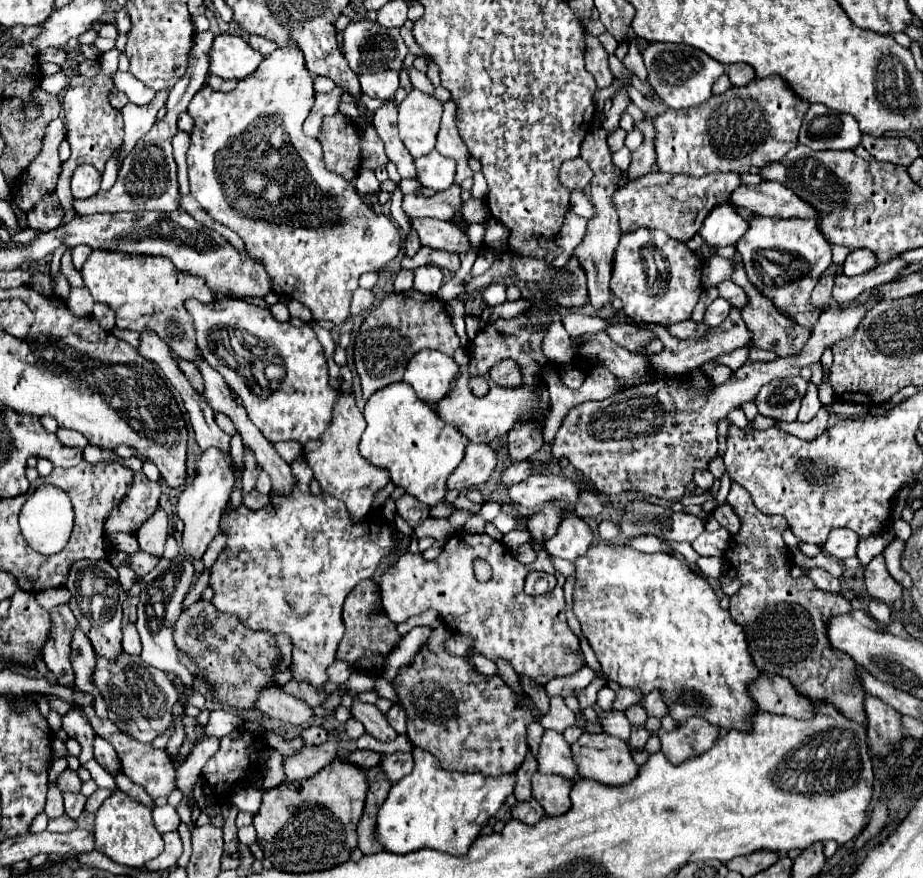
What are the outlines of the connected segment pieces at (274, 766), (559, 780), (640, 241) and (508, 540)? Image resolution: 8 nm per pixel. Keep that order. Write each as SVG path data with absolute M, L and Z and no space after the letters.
M267 749L265 753L265 761L263 761L263 789L271 789L277 787L279 783L285 781L285 773L283 773L283 765L281 765L283 757L281 753L275 753L275 749Z
M535 773L531 781L533 781L533 797L539 801L539 805L545 809L547 815L561 815L569 811L571 807L569 791L573 783L567 781L567 777Z
M637 229L621 237L613 257L611 293L623 301L623 311L635 321L675 325L691 317L703 285L703 259L697 257L685 243L667 237L663 231Z
M515 529L507 533L503 536L503 543L505 543L510 550L515 550L525 543L530 543L533 546L536 545L536 543L532 542L531 535L527 529L522 531Z

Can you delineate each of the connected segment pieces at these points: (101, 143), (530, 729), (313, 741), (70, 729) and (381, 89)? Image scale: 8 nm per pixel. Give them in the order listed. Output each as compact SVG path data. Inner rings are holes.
M111 49L107 53L101 53L97 63L99 63L99 73L95 77L83 77L83 75L71 77L69 85L63 91L63 111L65 111L65 125L67 125L67 141L71 145L71 157L62 163L62 171L57 183L57 197L65 213L62 224L71 221L76 215L72 205L70 180L77 165L87 163L95 165L98 171L103 171L107 157L123 141L121 111L111 107L109 103L109 95L115 89L115 83L111 77L117 73L119 51Z
M533 722L527 726L527 741L529 741L533 755L537 753L537 745L539 745L541 735L543 735L543 727L538 722Z
M311 725L301 731L301 737L305 745L321 745L327 741L327 731L321 725Z
M73 703L73 707L63 715L63 729L69 737L77 739L81 743L81 755L79 761L87 763L89 759L93 759L93 737L95 731L91 729L91 723L87 723L87 717L81 709L81 705Z
M389 69L375 75L363 75L359 77L359 81L361 81L361 91L365 95L377 99L391 99L399 87L399 73Z

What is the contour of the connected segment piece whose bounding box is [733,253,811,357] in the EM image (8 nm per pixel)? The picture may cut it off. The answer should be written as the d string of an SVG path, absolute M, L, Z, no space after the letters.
M739 253L733 257L735 261L735 273L733 273L733 281L745 289L747 297L749 297L749 303L741 309L741 315L747 323L747 327L751 329L753 333L753 345L755 347L761 347L761 349L771 349L775 351L779 357L787 357L787 355L795 355L795 353L801 353L803 349L803 343L807 343L807 339L811 337L811 331L803 329L801 325L797 325L795 321L791 321L789 317L783 317L781 313L777 313L777 309L773 309L771 301L767 301L767 297L763 297L747 279L745 275L745 269L743 269L743 263L739 259Z

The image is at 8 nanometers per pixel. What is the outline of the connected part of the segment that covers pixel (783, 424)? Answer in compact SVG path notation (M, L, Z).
M821 405L819 413L809 421L809 423L787 423L787 421L775 421L775 427L777 429L783 429L799 439L805 439L805 441L811 441L815 437L819 437L827 425L829 425L829 419L831 419L831 413L829 413L829 405Z

